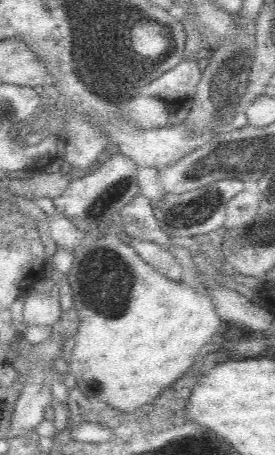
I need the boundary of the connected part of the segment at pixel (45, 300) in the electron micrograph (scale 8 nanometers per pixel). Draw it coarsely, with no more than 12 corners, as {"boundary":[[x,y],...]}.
{"boundary":[[33,294],[23,310],[25,328],[53,326],[61,318],[59,300]]}

